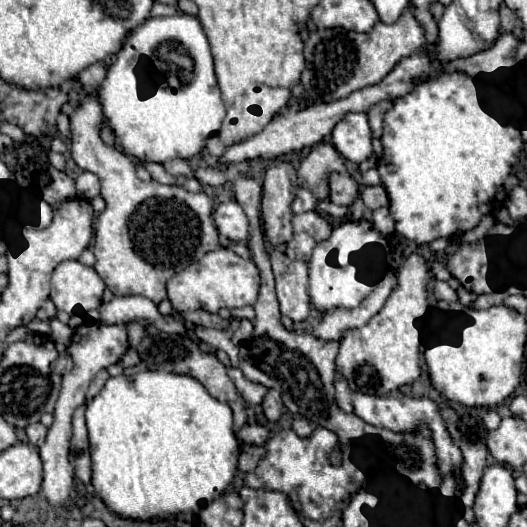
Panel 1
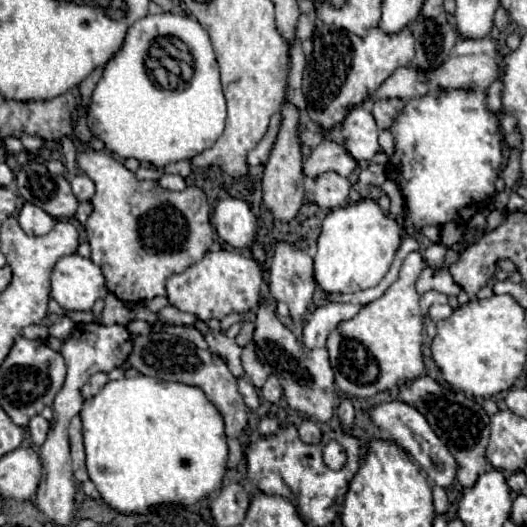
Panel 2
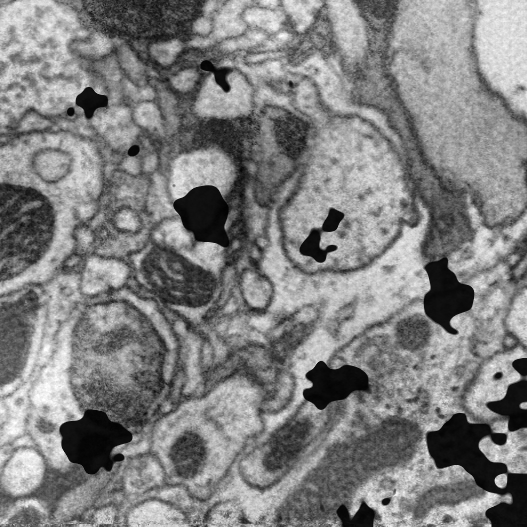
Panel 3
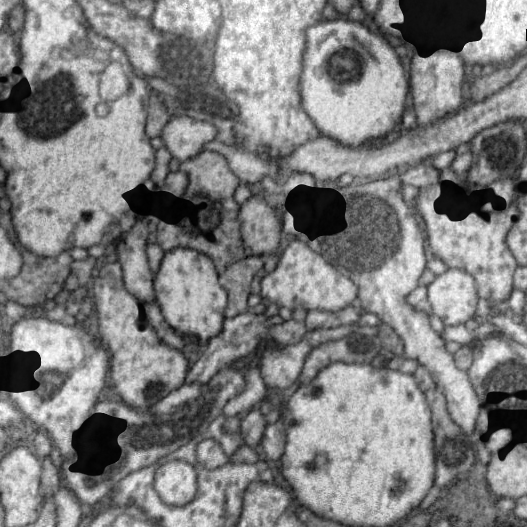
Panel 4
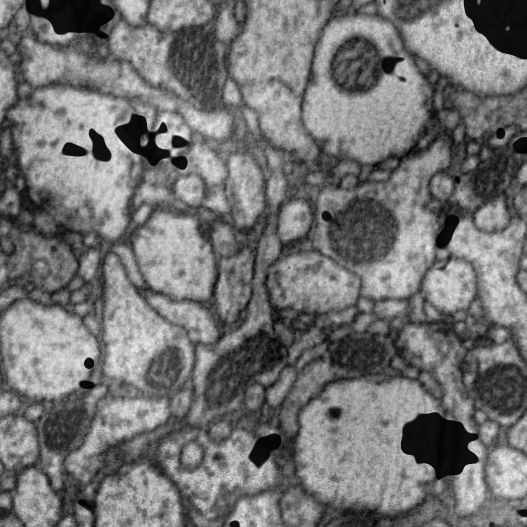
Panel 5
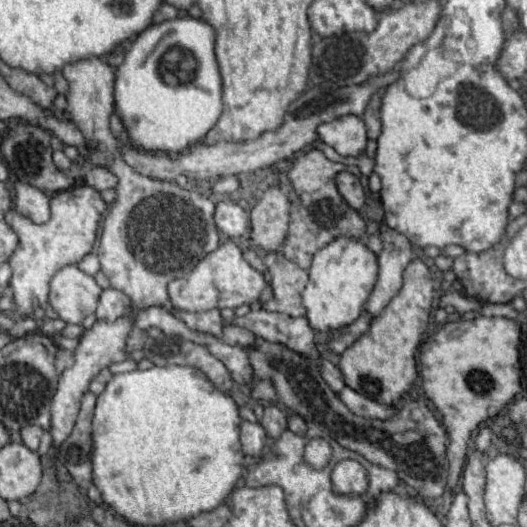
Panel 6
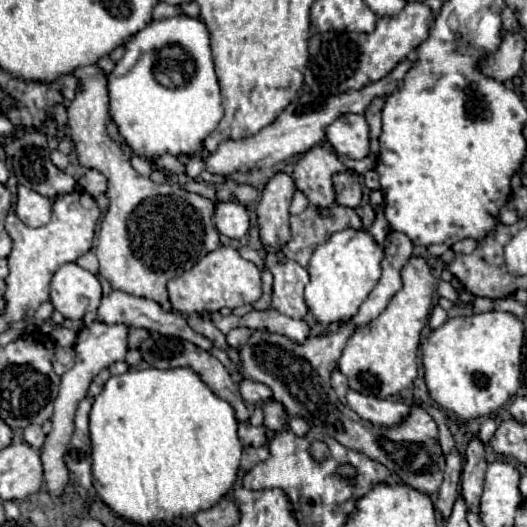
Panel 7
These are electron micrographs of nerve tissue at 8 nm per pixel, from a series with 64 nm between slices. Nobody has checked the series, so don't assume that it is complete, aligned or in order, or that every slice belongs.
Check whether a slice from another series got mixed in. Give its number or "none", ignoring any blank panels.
3

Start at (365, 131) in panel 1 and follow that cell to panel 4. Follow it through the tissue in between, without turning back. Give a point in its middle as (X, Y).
(182, 137)

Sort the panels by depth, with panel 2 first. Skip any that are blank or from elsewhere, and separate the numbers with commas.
2, 5, 1, 7, 6, 4

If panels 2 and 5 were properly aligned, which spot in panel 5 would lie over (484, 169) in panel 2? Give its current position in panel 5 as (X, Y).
(42, 169)

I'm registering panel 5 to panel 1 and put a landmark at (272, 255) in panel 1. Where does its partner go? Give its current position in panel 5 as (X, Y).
(254, 255)

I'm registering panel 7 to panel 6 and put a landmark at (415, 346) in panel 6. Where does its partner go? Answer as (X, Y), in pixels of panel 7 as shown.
(415, 346)

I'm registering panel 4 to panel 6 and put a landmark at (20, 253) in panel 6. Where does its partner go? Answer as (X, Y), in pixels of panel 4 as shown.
(506, 253)

